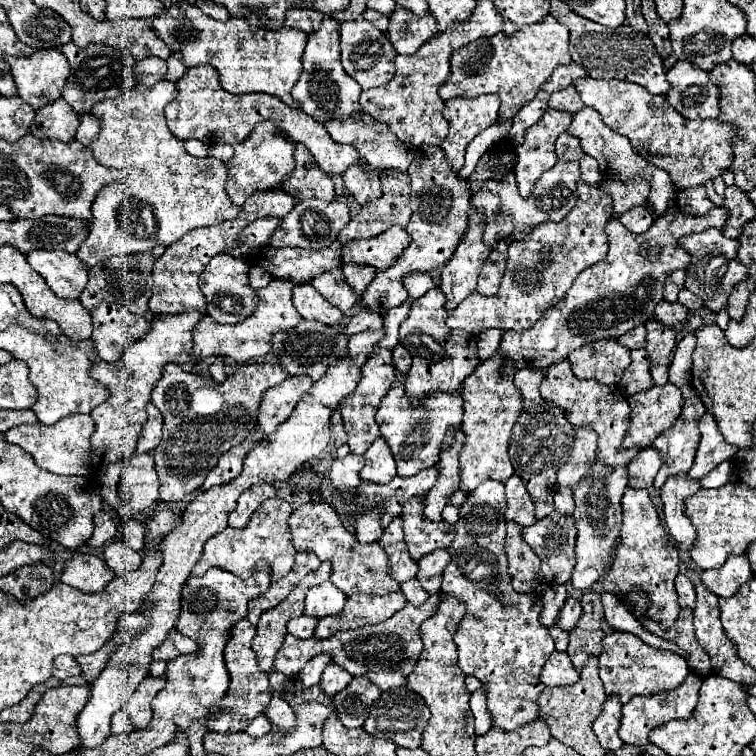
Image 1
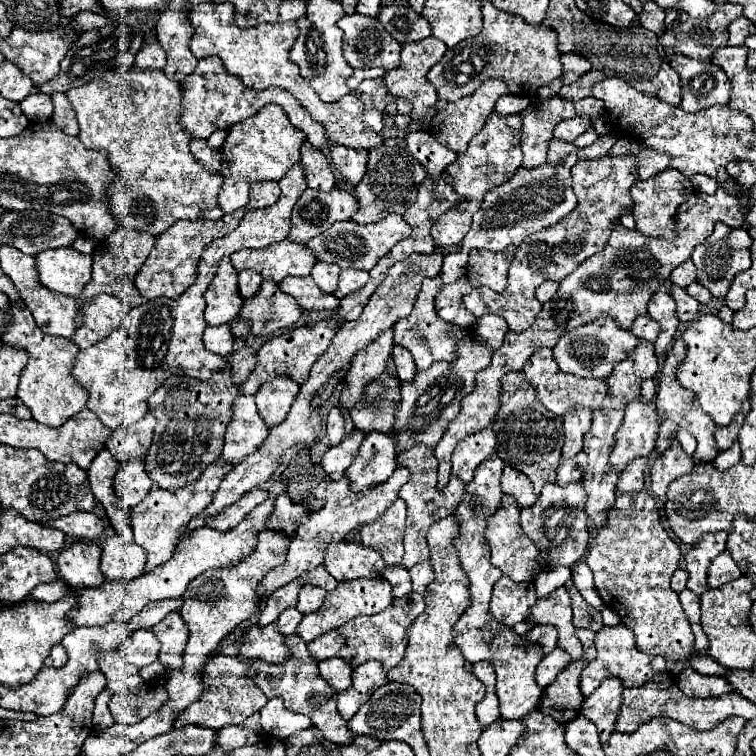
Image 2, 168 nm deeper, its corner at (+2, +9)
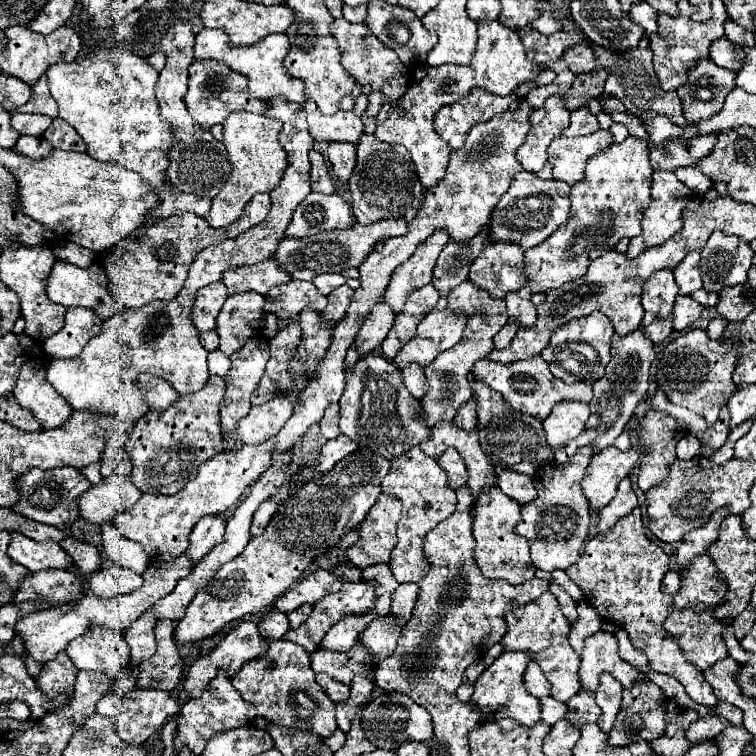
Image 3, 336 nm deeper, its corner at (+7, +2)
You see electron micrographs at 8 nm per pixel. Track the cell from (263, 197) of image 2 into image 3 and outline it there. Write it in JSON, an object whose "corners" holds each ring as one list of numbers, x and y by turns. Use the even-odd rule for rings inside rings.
{"corners":[[255,194,237,222,225,228,211,228,203,218,195,214,181,214,171,218,161,218,155,224,141,226,131,232,125,240,117,244,117,256,107,266,109,290,119,300,121,306,141,308,153,300,173,300,175,294,183,288,187,272,195,260,195,256,211,244,219,244,227,238,235,238,247,228,259,224,271,210,269,194]]}

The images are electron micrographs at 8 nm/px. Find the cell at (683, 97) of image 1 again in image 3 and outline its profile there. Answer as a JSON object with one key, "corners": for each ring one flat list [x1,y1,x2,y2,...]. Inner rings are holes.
{"corners":[[699,60,699,64,687,72,687,82,677,88,685,120,699,122,715,116,733,86,735,72,719,68,711,60]]}

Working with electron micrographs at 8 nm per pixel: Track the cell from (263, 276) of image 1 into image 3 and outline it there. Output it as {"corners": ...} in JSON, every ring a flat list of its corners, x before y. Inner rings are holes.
{"corners":[[239,292,229,296,217,316,217,334,221,338,219,350,231,356,261,328,265,298,257,292]]}

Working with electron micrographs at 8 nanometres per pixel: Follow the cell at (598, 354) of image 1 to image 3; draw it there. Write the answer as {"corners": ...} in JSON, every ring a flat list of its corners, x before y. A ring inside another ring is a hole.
{"corners":[[593,312,589,316,575,318,569,324,557,328,551,336,549,346,541,352,541,356,545,362,549,362,551,374,563,380,565,384,575,384,575,382,593,384,595,380,599,380,599,376,603,376,603,370,611,360,609,350,611,350,613,334,615,330,611,320,601,312]]}

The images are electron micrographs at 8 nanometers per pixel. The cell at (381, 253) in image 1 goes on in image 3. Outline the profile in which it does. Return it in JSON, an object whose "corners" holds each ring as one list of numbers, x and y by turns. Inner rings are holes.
{"corners":[[397,218,397,220,379,220,375,224,353,224,347,230,331,230,331,232,321,232,315,236,307,236,307,238,283,238,277,252,275,252,275,260,279,266,283,266,291,278,299,278,299,280,311,280,317,274,325,274,325,272,343,272,349,268,359,268,359,264,369,256,369,252,381,242,381,240,389,240,395,236,403,236,407,234,407,222,405,218]]}

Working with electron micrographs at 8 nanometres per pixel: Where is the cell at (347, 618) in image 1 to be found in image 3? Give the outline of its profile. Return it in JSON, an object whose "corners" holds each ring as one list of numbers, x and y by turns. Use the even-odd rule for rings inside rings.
{"corners":[[345,582,343,588,331,596,325,596,323,600,319,600,311,612,311,616,305,620,305,624,301,624,299,628,295,630,289,630,287,640,295,642,295,644,301,644,307,652,315,652,319,648,319,640,327,634,327,630,331,626,335,626,339,620,345,620,347,616,361,616,363,612,369,612,371,606,375,606,377,602,377,596,375,596,375,590,367,584,367,582,357,582,357,584,349,584]]}

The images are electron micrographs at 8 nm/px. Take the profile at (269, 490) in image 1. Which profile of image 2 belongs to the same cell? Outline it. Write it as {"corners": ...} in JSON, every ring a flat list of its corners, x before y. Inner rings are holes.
{"corners":[[252,489,250,493,246,493,244,497,240,497,236,503,232,503,228,509,220,511,218,515,212,515,208,517,206,525,212,527,212,529,218,529,218,531,230,531,234,529,244,517,248,511,252,511,256,505,260,505,264,499,268,499,268,491,262,491,262,489]]}

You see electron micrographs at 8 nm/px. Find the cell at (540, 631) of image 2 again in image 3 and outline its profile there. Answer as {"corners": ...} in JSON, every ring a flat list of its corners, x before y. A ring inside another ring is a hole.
{"corners":[[503,652,475,682,471,702,475,702,483,714,483,720,513,718,525,726,539,722,539,700,533,698,523,686,523,672,531,662,531,652]]}

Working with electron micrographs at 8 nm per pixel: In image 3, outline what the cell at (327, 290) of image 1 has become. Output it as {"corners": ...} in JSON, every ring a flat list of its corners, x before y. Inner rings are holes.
{"corners":[[319,274,319,276,315,276,313,278,313,284,315,284,315,288,321,292,321,294,329,294,329,292,333,292,335,288,339,288,341,284,345,284,347,282,347,278,343,276,343,274]]}

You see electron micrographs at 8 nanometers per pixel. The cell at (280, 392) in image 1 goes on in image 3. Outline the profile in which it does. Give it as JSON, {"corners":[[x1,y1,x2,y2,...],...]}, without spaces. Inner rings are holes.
{"corners":[[275,396,275,400,253,406,247,418,237,424,233,436,243,444,261,444,283,428,283,424,291,418,291,412,293,404,289,396]]}

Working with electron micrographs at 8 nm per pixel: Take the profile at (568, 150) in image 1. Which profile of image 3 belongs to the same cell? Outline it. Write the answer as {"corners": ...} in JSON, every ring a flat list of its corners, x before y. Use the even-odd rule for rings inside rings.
{"corners":[[583,106,583,108,571,112,571,124,561,134,563,136,585,136,585,134,593,134,597,130,599,130,597,116,593,116,587,110,587,106]]}

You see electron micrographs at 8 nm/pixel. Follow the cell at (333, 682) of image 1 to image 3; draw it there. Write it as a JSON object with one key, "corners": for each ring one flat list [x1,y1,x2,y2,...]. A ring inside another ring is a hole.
{"corners":[[317,674,315,680,317,680,317,684,325,690,325,694,333,702,343,702,343,700,349,698,349,686,339,682,339,680,335,680,333,676,329,676,329,674]]}

